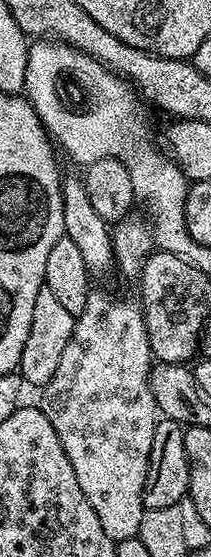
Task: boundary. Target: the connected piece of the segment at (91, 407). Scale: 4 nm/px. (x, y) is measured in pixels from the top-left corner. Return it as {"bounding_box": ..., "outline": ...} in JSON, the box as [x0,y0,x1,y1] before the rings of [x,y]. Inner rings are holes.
{"bounding_box":[42,289,158,540],"outline":[[[92,289],[86,309],[76,316],[74,337],[62,353],[58,370],[42,389],[42,409],[74,465],[78,489],[98,513],[106,537],[114,540],[138,535],[146,510],[144,486],[158,422],[148,380],[153,366],[139,302]]]}

